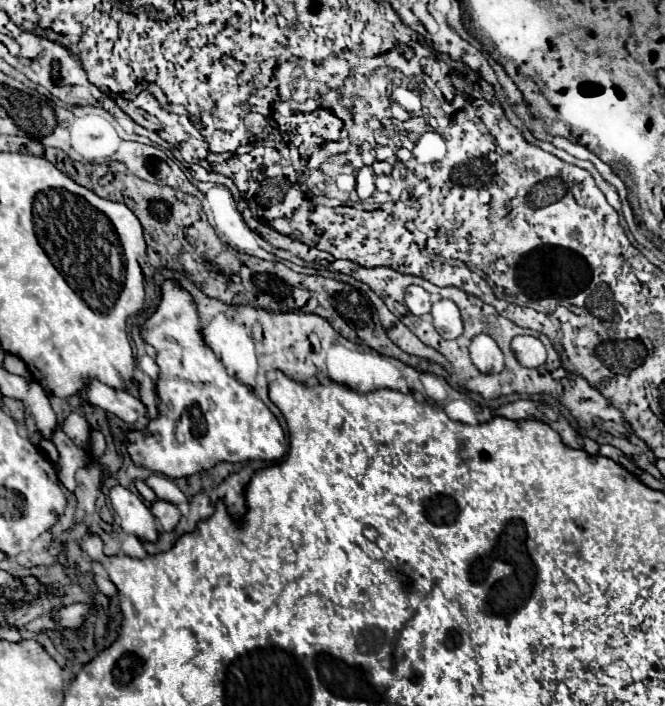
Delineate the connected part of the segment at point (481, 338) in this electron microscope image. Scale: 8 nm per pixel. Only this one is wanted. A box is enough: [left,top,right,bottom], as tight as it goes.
[470,334,504,374]

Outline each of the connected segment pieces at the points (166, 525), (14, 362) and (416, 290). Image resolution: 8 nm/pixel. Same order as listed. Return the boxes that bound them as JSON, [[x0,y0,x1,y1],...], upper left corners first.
[[150,500,180,530],[4,354,32,380],[404,286,430,316]]

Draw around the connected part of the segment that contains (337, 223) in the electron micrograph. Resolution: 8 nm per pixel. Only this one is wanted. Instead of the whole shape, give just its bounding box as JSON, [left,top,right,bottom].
[296,206,424,276]

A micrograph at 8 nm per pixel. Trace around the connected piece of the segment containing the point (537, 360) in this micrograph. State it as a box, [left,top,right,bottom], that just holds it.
[510,336,546,368]

